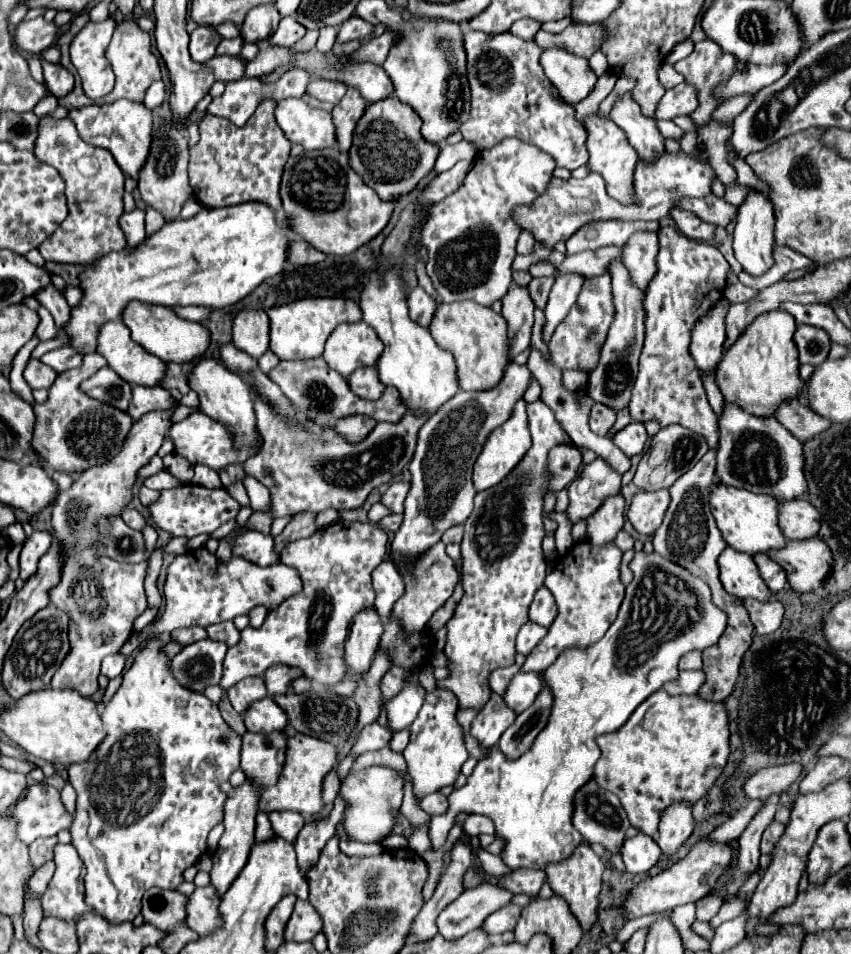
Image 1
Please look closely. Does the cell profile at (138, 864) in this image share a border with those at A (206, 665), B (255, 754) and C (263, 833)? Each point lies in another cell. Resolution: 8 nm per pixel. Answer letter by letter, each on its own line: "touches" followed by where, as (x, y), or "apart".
A: touches (179, 680)
B: touches (239, 751)
C: apart

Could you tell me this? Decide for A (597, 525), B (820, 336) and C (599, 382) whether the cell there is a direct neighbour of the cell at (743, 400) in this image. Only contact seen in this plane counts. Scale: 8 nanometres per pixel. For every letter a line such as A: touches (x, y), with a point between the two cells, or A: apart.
A: apart
B: touches (795, 345)
C: apart

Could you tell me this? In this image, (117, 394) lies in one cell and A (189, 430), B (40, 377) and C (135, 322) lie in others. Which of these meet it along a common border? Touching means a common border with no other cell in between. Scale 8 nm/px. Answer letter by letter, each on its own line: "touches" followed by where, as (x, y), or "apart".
A: apart
B: apart
C: apart

